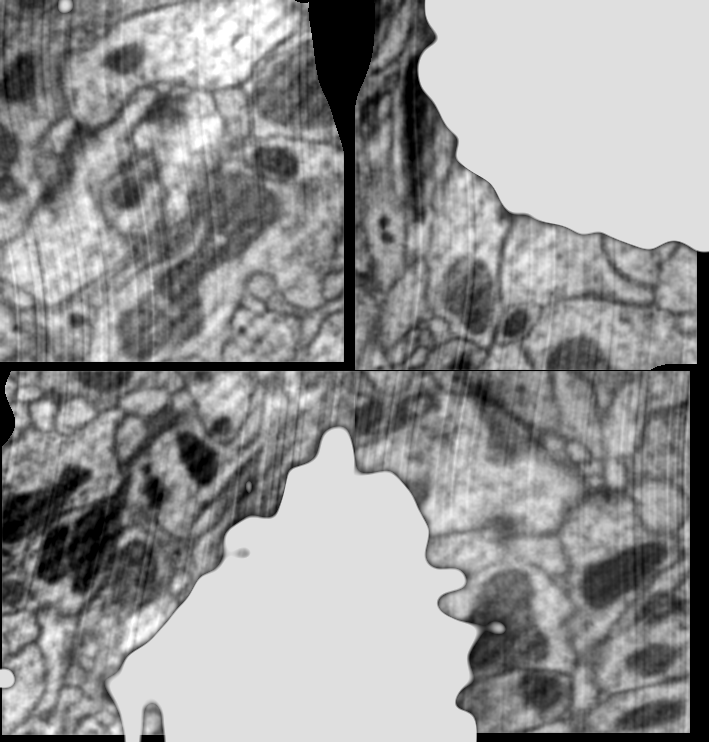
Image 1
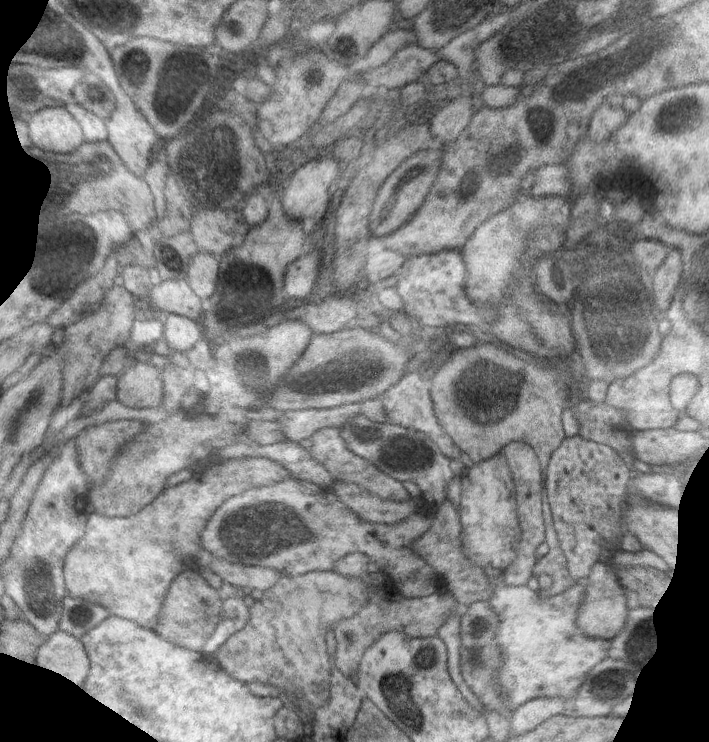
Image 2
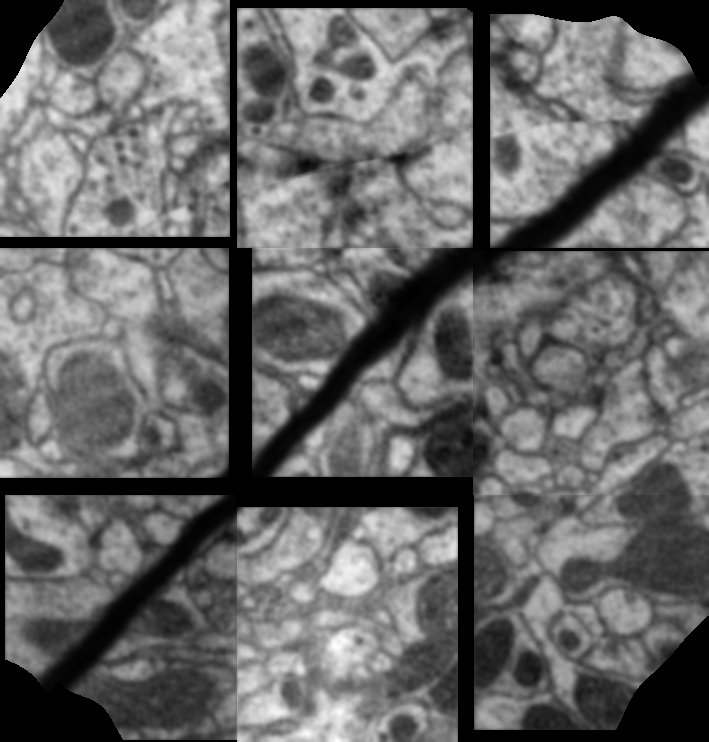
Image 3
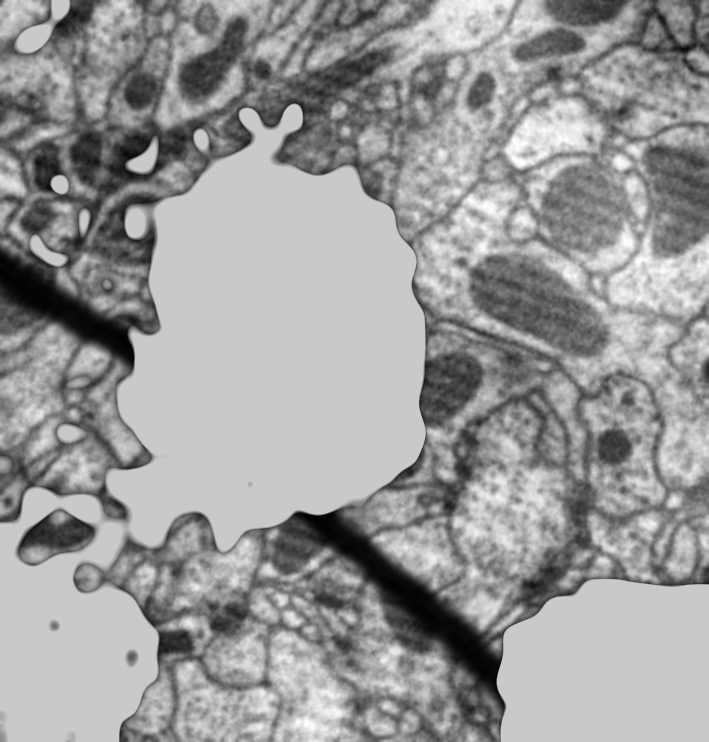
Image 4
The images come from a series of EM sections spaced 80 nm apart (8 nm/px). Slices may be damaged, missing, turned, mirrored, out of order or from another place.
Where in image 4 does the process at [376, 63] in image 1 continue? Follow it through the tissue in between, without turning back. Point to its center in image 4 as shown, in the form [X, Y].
[93, 358]

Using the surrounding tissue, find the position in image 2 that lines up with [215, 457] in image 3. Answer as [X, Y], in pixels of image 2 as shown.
[505, 255]

